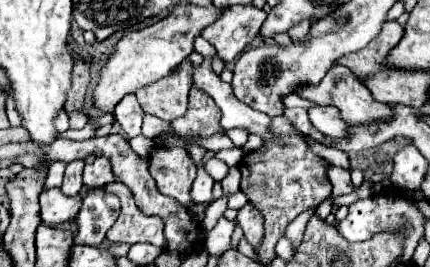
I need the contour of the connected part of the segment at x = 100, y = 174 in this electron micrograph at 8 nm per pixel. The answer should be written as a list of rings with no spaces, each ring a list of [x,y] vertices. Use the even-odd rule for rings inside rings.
[[[98,156],[92,164],[86,164],[82,182],[84,182],[86,188],[98,188],[98,186],[106,186],[110,182],[116,182],[110,160],[104,158],[104,156]]]

